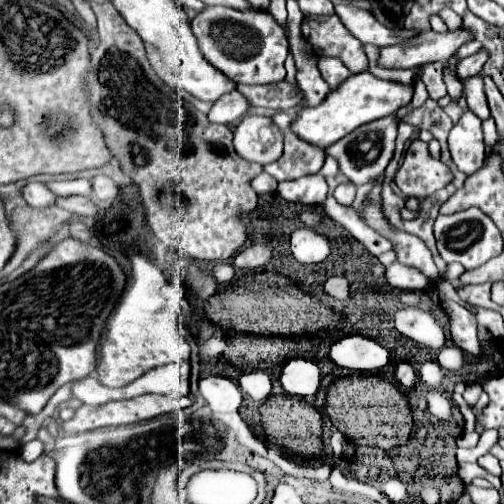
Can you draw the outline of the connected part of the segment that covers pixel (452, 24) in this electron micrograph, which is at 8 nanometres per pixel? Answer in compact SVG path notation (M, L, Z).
M441 9L441 11L439 11L439 17L447 23L449 29L459 29L459 27L463 25L463 23L461 23L461 17L457 17L451 9Z

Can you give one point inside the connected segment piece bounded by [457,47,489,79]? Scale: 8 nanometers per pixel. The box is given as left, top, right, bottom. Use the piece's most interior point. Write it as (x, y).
(472, 65)

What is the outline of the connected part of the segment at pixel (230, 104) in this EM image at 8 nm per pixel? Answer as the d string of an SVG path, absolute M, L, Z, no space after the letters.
M231 91L229 95L223 95L221 99L215 101L213 109L209 111L209 121L213 123L221 123L221 125L229 125L235 119L245 117L245 113L249 113L251 105L249 101L245 101L245 97L241 97L241 93Z

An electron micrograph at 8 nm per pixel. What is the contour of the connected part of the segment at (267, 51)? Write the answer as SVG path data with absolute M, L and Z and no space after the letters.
M205 7L193 21L191 29L199 39L201 53L209 63L213 63L219 71L223 71L231 81L243 83L243 85L267 85L267 83L279 83L285 79L285 57L287 57L287 39L285 31L277 25L277 21L271 17L271 13L263 11L237 11L231 7Z

